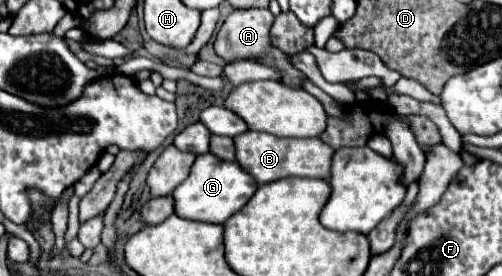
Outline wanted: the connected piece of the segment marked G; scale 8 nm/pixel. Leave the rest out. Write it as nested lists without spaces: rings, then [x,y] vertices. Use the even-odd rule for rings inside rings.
[[[212,153],[198,155],[192,163],[188,179],[172,191],[174,213],[190,221],[222,225],[230,215],[234,215],[238,209],[246,205],[246,201],[254,195],[256,187],[256,181],[248,173],[244,173],[238,163],[220,161]]]

